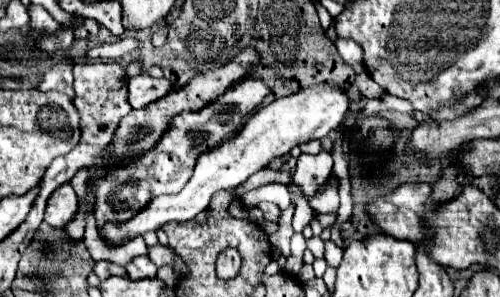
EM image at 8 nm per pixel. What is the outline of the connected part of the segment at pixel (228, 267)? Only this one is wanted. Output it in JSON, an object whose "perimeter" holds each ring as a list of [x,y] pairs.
{"perimeter":[[[225,250],[219,254],[217,258],[217,274],[223,278],[223,280],[229,280],[233,276],[237,276],[241,268],[241,256],[237,250]]]}

